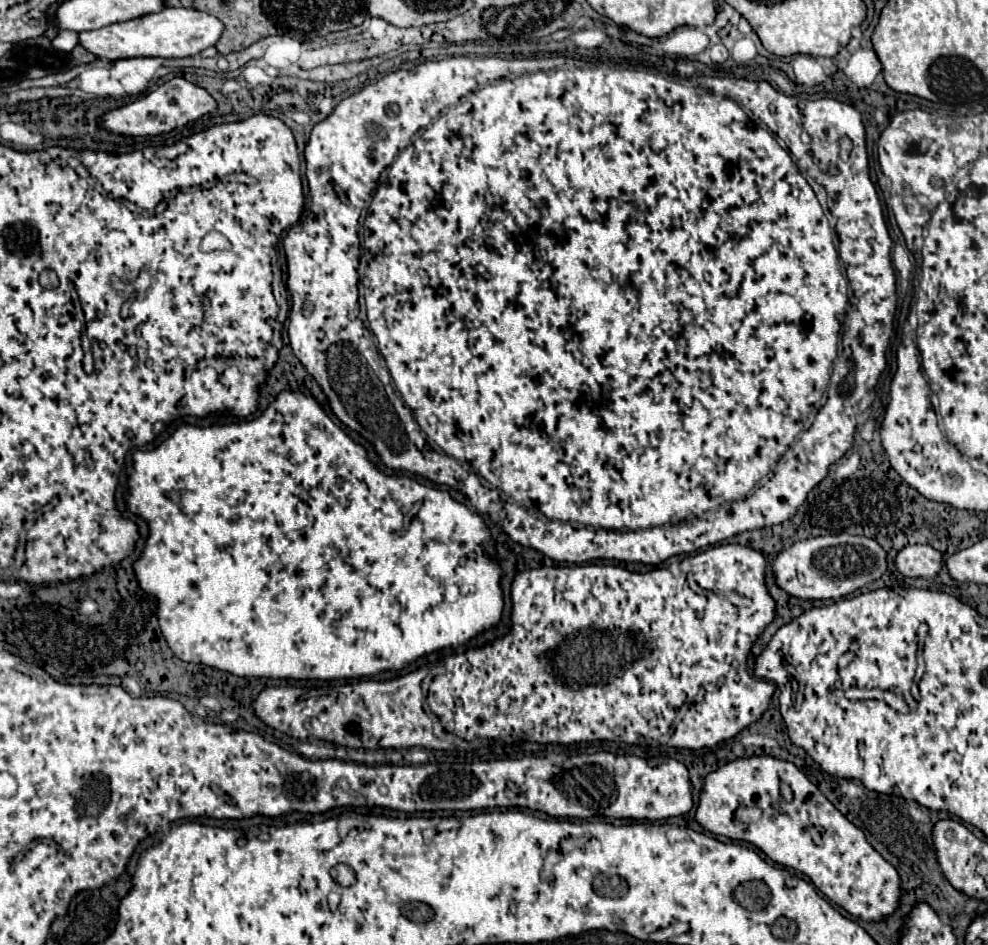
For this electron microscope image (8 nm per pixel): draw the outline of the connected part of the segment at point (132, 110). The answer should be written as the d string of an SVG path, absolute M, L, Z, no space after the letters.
M175 77L175 79L169 79L167 83L159 85L155 91L139 97L137 101L107 113L107 117L103 117L103 127L111 129L113 133L123 133L123 135L133 135L133 137L159 135L159 133L167 133L175 127L183 127L189 121L195 121L205 113L213 113L215 109L217 109L217 103L205 89L185 81L181 77Z

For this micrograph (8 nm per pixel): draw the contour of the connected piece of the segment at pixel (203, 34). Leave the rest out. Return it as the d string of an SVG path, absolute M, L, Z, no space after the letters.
M165 7L159 13L143 15L125 23L113 23L95 31L83 31L79 43L101 59L117 61L125 57L191 57L215 45L223 33L223 23L203 11L185 7Z

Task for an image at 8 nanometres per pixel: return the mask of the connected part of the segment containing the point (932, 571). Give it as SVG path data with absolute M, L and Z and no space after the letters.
M907 545L897 553L897 569L907 577L935 577L941 571L943 555L931 545Z

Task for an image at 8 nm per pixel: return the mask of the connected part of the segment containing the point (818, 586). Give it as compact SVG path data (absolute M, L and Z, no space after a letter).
M829 535L799 541L781 551L773 563L777 585L801 599L841 599L877 581L887 571L887 551L871 537Z

